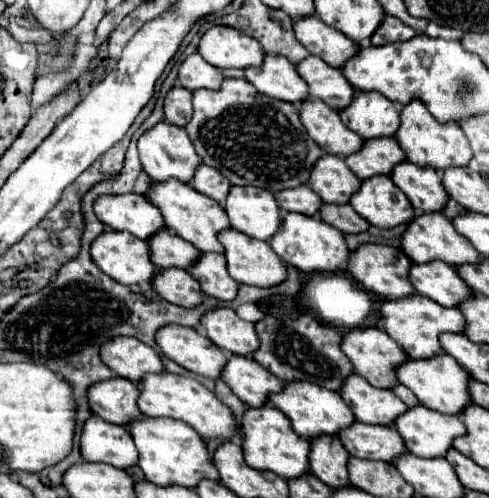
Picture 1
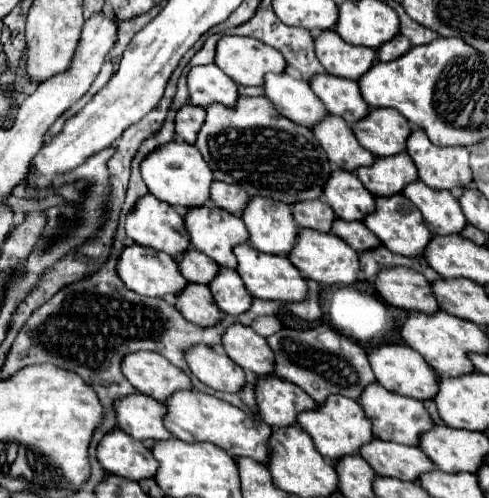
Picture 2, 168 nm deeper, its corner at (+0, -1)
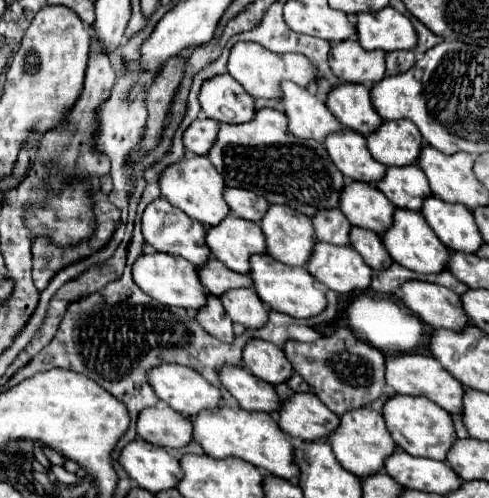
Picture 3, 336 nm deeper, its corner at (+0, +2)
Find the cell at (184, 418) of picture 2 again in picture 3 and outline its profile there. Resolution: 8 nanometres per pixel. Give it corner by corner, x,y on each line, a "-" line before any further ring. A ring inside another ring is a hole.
226,405
216,409
202,409
196,417
192,417
194,441
204,449
206,455
214,459
222,457
240,457
252,463
258,469
264,469
270,475
292,479
298,477
298,469
294,469
294,445
280,431
278,423
270,413
250,413
246,409
230,409

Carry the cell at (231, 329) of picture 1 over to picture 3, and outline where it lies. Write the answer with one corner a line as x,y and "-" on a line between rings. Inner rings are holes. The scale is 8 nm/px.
262,339
248,341
242,349
242,361
252,375
272,385
284,383
286,379
292,377
290,361
282,353
282,349
270,341

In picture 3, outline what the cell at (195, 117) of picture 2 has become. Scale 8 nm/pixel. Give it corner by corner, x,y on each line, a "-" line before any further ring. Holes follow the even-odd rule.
194,119
184,131
184,147
194,155
206,155
206,149
210,149
210,141
214,141
214,133
218,133
218,121

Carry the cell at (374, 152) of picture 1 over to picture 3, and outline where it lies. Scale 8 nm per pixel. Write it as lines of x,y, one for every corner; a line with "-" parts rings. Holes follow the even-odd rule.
418,165
388,167
386,175
380,181
374,181
372,185
382,193
386,193
390,203
394,203
396,207
412,211
420,211
422,197
430,195
426,175

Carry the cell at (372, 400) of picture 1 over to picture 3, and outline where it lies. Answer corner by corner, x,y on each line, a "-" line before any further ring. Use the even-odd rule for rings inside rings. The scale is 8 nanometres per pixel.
392,395
382,407
382,415
384,415
388,433
394,439
394,443
400,449
404,449
406,453
410,453
410,455
444,461
446,459
446,451
450,449
450,445
456,439
450,415
442,407
430,403
426,397

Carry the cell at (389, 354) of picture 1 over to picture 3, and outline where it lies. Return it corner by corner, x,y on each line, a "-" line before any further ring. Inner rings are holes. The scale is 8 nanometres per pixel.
398,353
386,357
386,383
402,395
422,395
448,413
460,413
462,411
462,393
464,387
460,381
456,381
434,357
420,355
420,353

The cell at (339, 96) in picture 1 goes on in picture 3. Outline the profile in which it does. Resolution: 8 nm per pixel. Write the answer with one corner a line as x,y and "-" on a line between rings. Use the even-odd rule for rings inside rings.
338,83
326,95
326,107
334,113
334,117
348,129
354,129
362,135
378,129
382,119
374,113
370,105
370,89
358,83

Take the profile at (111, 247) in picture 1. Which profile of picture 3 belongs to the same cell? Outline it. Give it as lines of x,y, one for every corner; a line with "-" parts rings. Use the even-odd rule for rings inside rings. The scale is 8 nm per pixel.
142,253
138,261
132,265
132,279
134,283
152,299
160,301
162,305
170,307
184,307
184,309
200,309
206,303
206,289
198,281
198,267
190,265
184,257
174,257
170,253

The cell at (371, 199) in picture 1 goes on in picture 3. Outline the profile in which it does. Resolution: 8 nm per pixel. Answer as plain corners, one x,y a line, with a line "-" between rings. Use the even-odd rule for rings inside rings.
394,209
394,219
392,225
380,235
384,247
388,249
390,257
412,269
418,273
440,273
446,269
446,261
448,261
448,249
442,245
442,241
438,241
438,237
434,235
434,231
430,229
430,225
426,223
426,219
422,217
422,213
418,211
410,211
410,209

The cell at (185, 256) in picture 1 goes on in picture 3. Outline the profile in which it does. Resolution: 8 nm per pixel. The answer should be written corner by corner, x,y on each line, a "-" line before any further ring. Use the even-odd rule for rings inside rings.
210,257
210,261
206,261
204,267
198,269
198,279
202,281
202,285
210,293
214,293
218,297
226,289
250,287
250,277
248,275
240,275
240,273
234,273
234,271
226,269
226,265
222,265
216,257

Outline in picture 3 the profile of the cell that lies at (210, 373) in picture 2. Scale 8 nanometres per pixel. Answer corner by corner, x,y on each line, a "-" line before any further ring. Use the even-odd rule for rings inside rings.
226,365
218,371
218,377
220,377
220,383
240,401
242,409
266,411
266,413
280,409
280,401
276,397
274,387
254,377
248,369

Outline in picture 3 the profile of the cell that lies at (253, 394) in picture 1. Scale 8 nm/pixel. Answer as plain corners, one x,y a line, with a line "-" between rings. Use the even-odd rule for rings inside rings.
292,393
278,411
278,427
302,441
326,439
338,427
334,415
314,393

